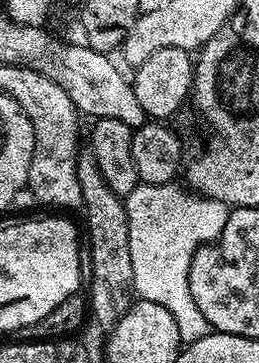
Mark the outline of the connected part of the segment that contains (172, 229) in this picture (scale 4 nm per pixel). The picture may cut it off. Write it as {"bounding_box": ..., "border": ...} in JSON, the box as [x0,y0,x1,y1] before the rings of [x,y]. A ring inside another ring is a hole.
{"bounding_box":[125,183,231,346],"border":[[[141,183],[127,196],[125,204],[135,288],[139,291],[147,289],[145,300],[161,303],[161,307],[169,311],[169,315],[177,322],[180,342],[189,346],[213,332],[209,319],[201,315],[201,307],[193,303],[193,291],[189,289],[189,267],[198,249],[218,241],[221,231],[225,231],[231,209],[217,199],[202,197],[200,193],[180,185]]]}

